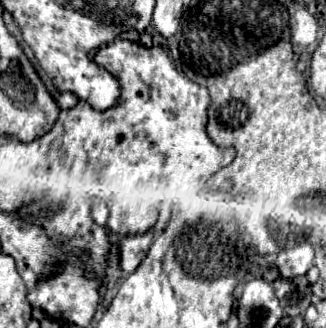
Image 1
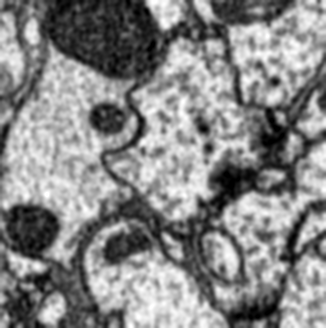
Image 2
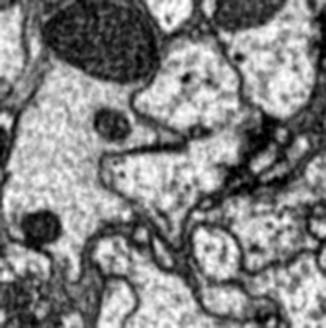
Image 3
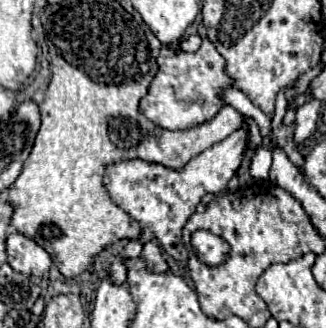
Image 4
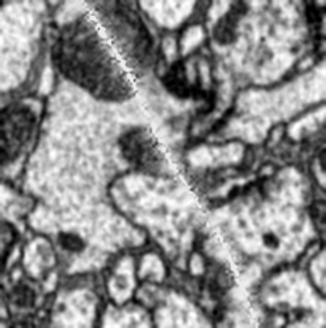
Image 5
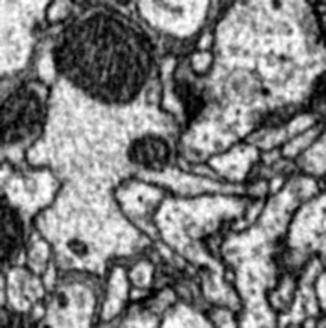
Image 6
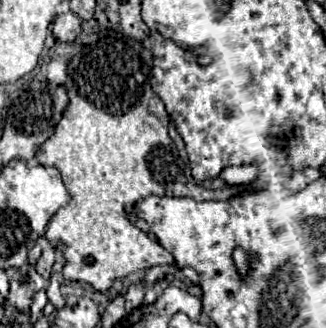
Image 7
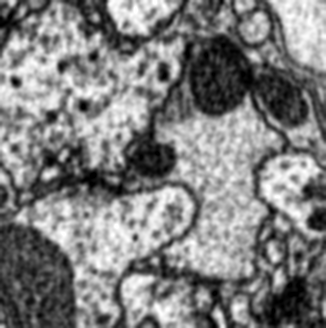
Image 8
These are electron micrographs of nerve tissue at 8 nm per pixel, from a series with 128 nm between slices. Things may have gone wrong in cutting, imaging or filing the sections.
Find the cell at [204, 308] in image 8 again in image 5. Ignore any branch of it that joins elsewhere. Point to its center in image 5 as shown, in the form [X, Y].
[151, 268]

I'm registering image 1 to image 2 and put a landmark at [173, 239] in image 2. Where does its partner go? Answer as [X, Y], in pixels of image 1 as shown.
[144, 244]

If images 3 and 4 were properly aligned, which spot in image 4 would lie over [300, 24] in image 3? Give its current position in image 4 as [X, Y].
[298, 22]

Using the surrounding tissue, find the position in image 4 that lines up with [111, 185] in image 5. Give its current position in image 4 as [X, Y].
[109, 185]

